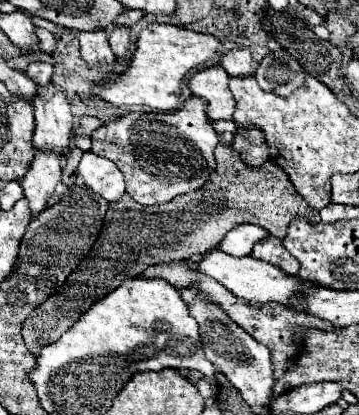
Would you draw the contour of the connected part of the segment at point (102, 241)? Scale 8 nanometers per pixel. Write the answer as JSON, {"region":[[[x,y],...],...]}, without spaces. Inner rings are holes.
{"region":[[[218,145],[214,157],[218,167],[198,191],[178,195],[178,199],[158,207],[142,207],[130,195],[108,205],[104,225],[88,257],[52,297],[28,313],[22,325],[24,343],[36,357],[44,345],[54,343],[66,333],[96,301],[124,281],[142,275],[150,265],[176,263],[214,251],[226,237],[226,231],[244,223],[260,225],[278,239],[286,235],[292,219],[306,219],[312,225],[320,223],[320,215],[294,191],[288,175],[274,161],[248,169],[228,145]]]}

